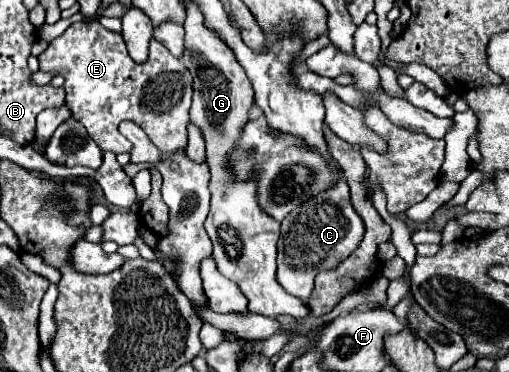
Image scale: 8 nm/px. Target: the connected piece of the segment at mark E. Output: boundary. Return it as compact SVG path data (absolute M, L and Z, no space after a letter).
M98 21L90 25L72 23L38 59L40 71L58 71L66 79L66 105L72 109L72 117L88 129L88 135L102 151L126 153L130 149L130 141L118 131L120 121L134 121L142 127L154 147L162 153L174 153L186 147L192 75L182 61L168 53L156 39L150 43L148 61L138 65L128 55L126 43L118 33L104 29Z

